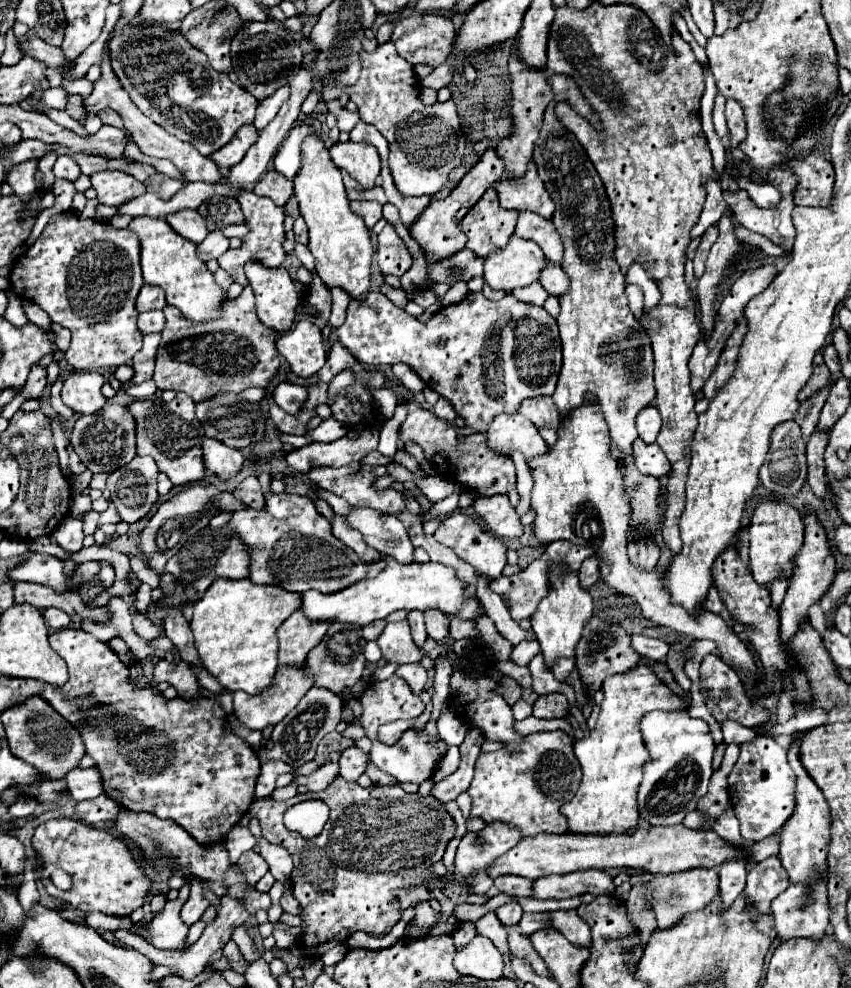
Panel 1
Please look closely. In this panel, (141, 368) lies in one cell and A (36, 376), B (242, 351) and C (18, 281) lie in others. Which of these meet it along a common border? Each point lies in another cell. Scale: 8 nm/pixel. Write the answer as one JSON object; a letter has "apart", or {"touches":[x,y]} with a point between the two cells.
{"A":"apart","B":{"touches":[156,354]},"C":{"touches":[139,349]}}

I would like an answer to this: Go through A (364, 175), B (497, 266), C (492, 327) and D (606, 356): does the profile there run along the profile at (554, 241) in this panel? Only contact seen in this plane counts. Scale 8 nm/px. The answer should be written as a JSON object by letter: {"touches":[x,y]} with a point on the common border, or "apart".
{"A":"apart","B":{"touches":[533,242]},"C":"apart","D":{"touches":[560,238]}}

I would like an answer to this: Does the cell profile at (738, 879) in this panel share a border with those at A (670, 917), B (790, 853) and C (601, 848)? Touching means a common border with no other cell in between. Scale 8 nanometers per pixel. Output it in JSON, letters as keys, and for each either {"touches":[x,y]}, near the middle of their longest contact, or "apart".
{"A":{"touches":[718,880]},"B":"apart","C":{"touches":[726,861]}}

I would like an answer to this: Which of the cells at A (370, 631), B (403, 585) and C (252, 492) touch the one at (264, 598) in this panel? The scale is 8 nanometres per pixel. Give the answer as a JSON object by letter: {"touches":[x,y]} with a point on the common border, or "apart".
{"A":"apart","B":{"touches":[300,601]},"C":"apart"}

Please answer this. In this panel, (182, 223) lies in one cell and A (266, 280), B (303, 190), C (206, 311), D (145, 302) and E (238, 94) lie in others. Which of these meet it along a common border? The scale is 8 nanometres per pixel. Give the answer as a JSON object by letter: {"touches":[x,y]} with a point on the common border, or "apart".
{"A":"apart","B":"apart","C":{"touches":[178,232]},"D":"apart","E":"apart"}

